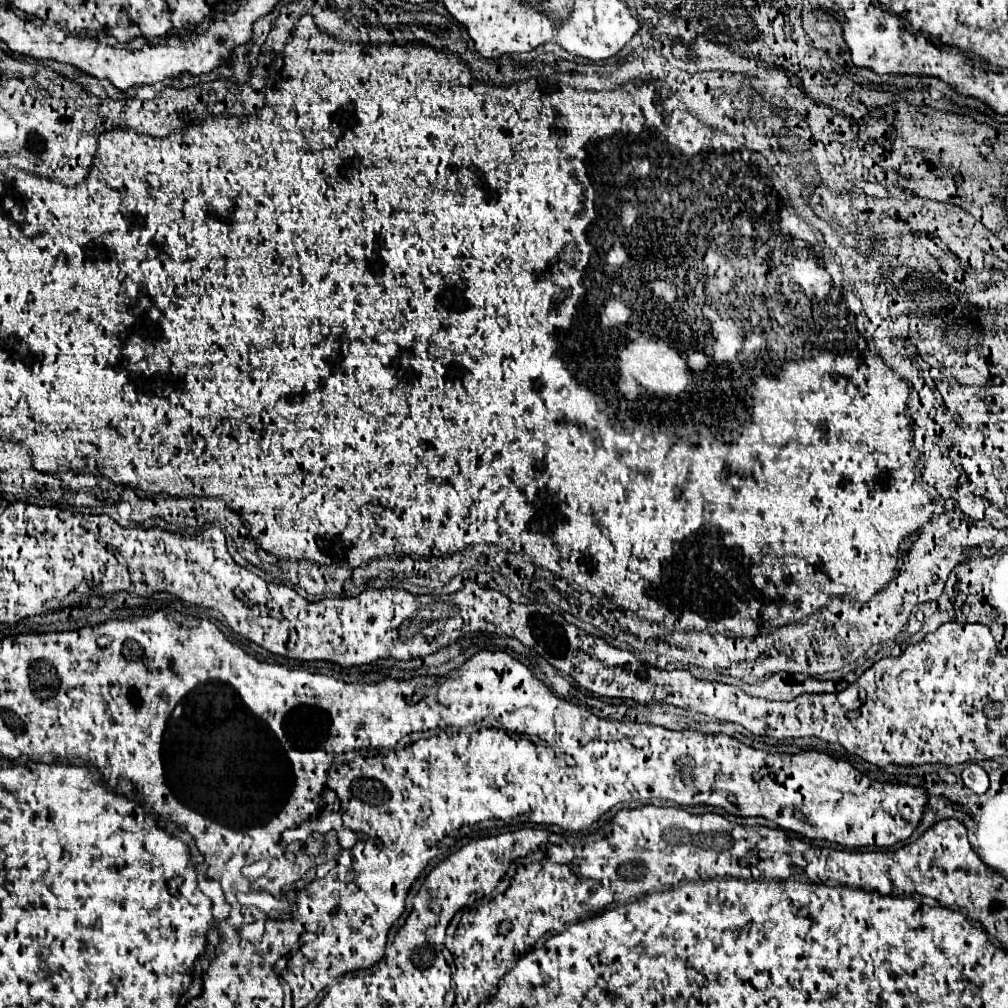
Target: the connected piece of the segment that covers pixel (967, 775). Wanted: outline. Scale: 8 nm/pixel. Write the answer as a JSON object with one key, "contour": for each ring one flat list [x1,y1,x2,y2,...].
{"contour":[[970,763,964,767,962,781,968,789,972,789,978,795,986,793,986,789,988,789,988,773,978,763]]}

